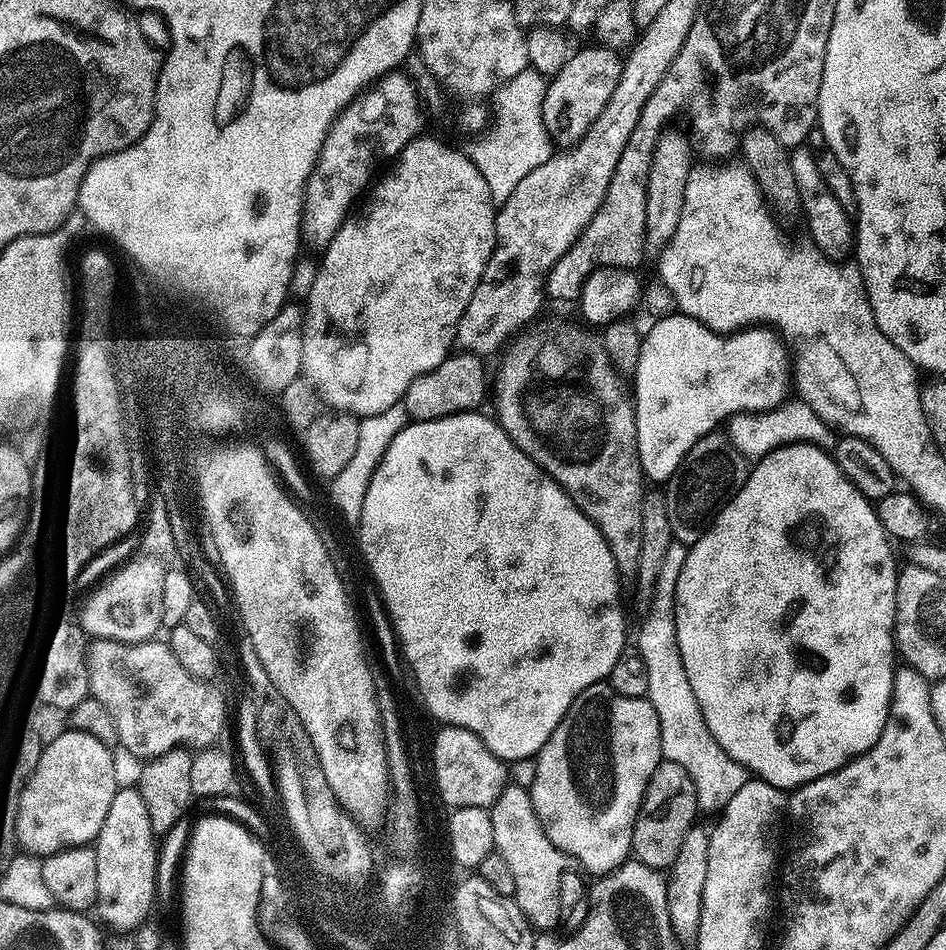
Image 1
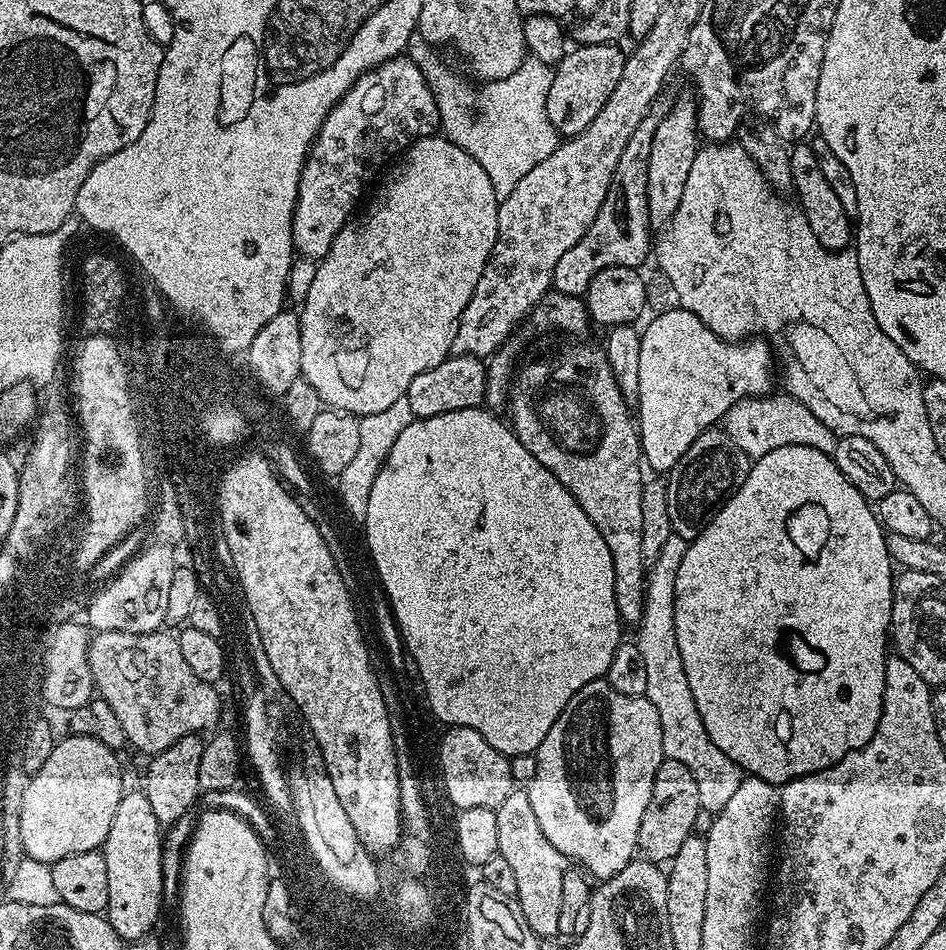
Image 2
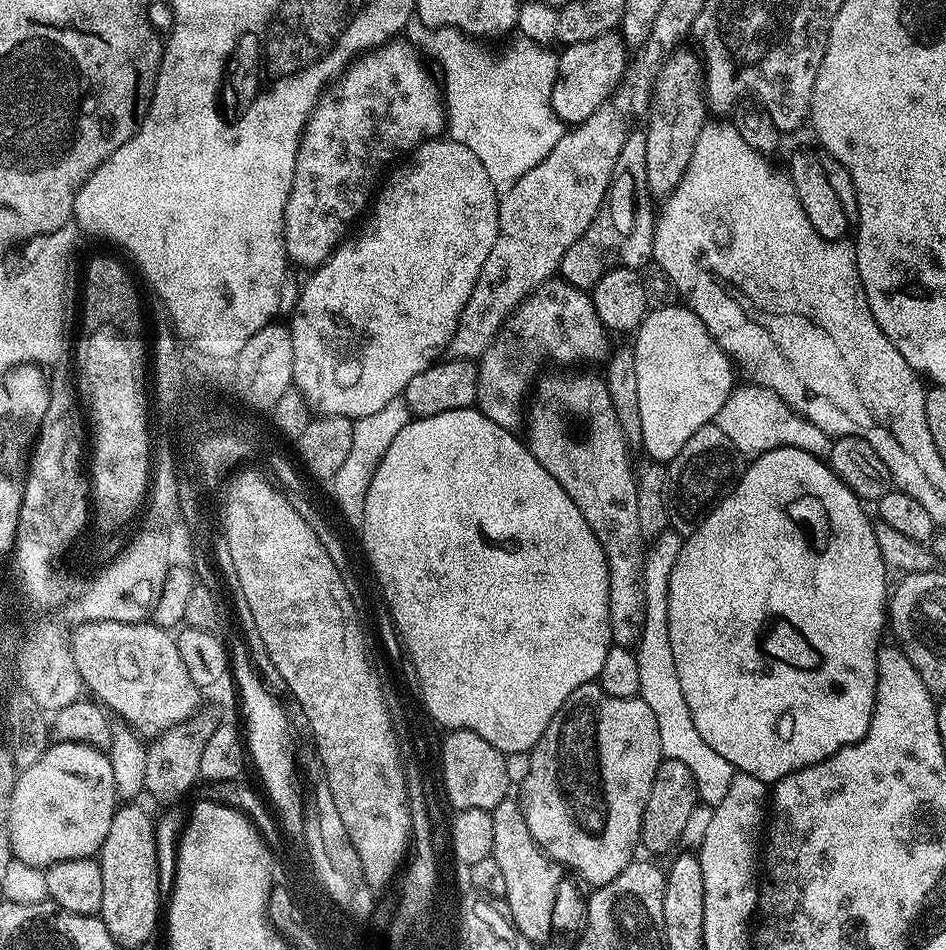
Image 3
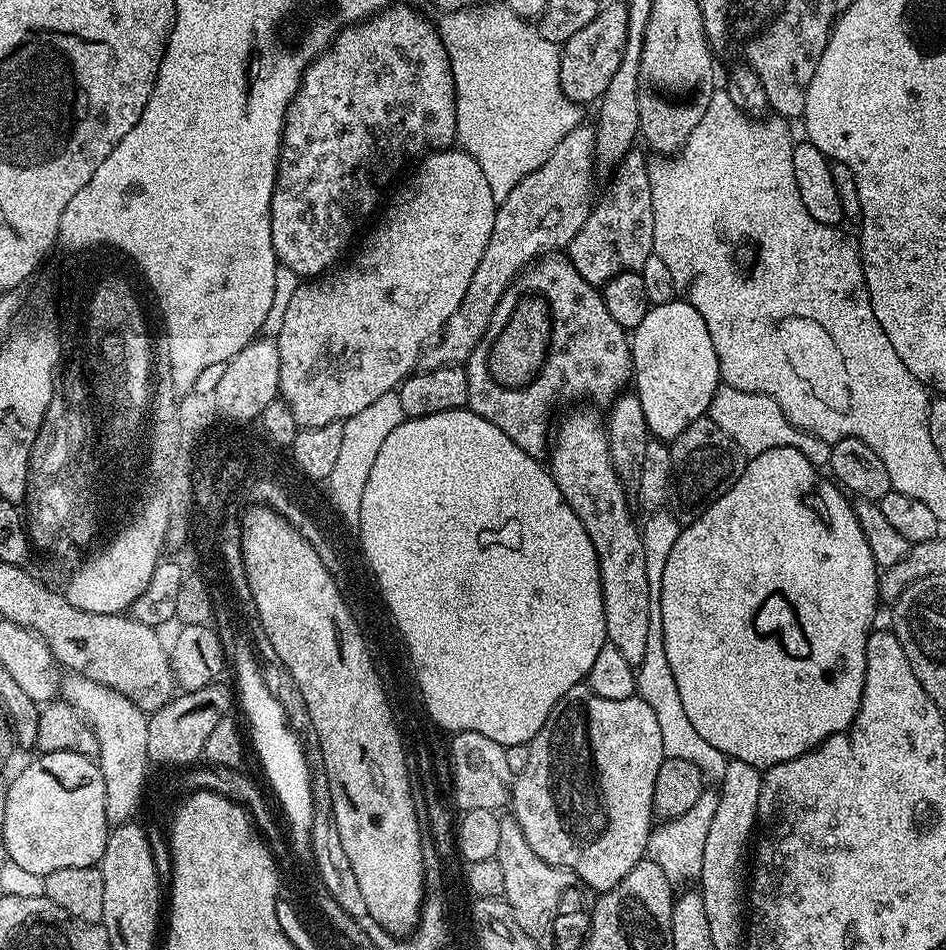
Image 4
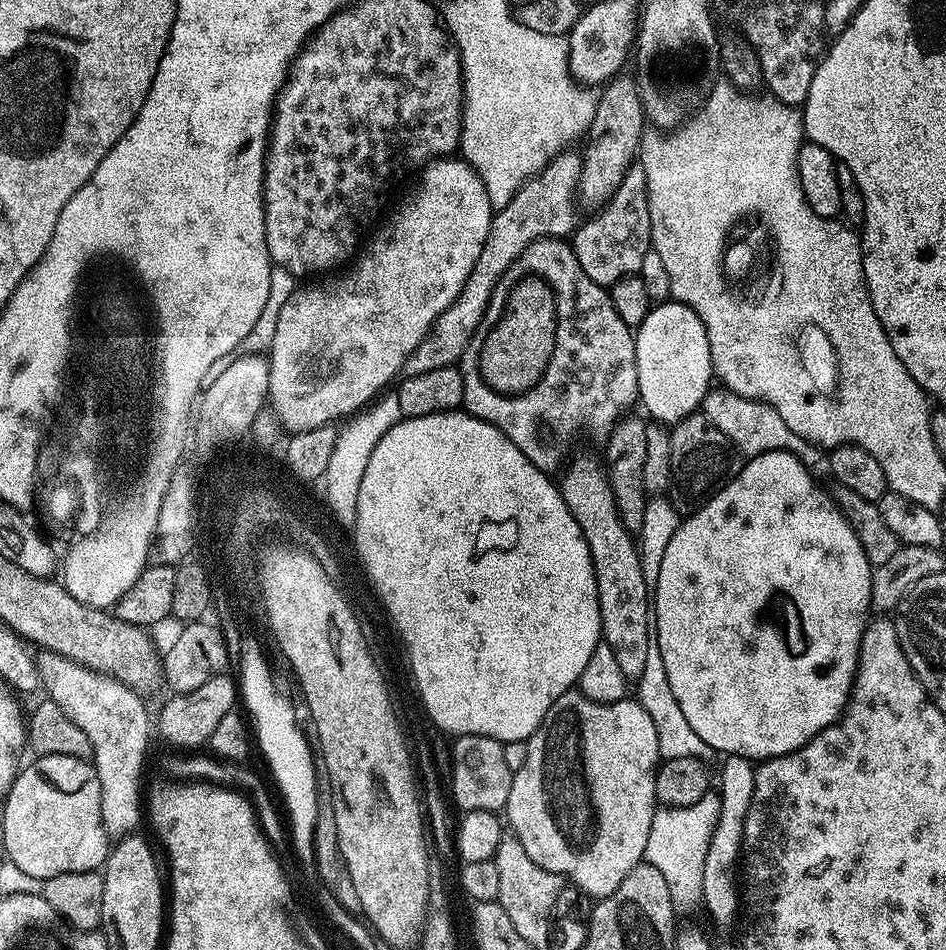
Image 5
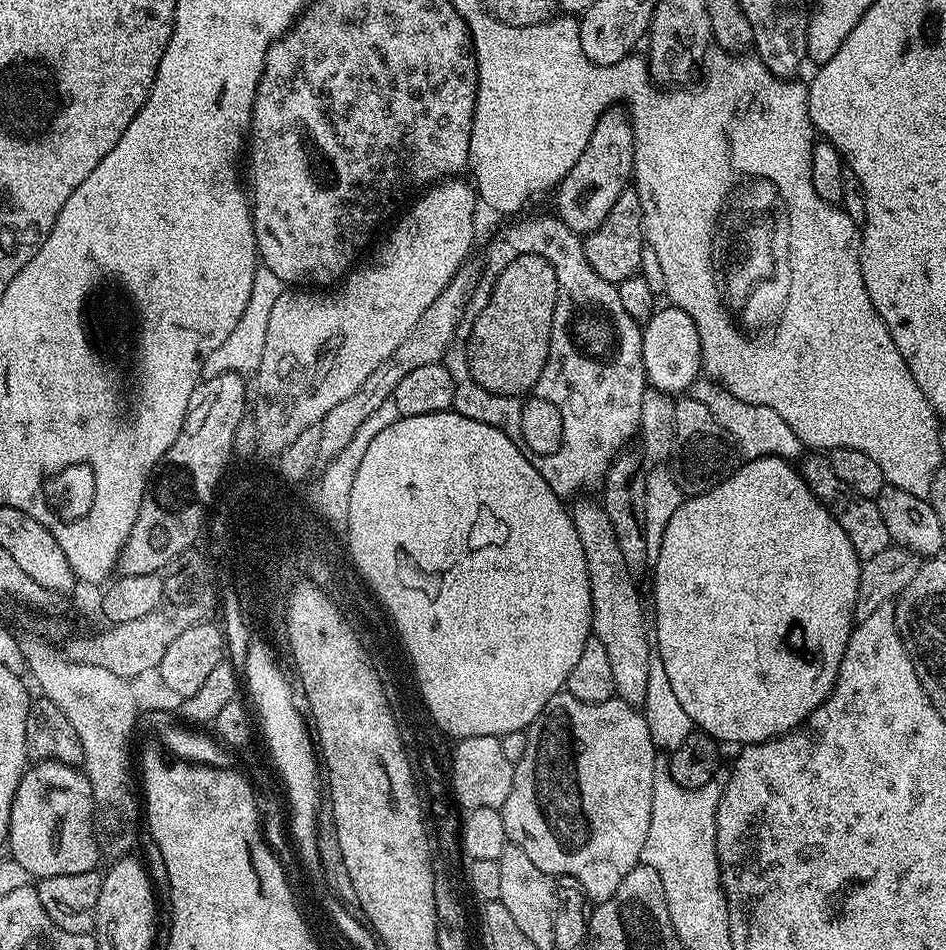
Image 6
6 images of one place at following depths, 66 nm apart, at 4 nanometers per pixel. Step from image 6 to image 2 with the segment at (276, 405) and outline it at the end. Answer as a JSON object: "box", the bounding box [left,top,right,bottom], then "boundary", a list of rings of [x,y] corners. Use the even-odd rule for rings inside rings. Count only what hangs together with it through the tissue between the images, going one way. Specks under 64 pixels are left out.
{"box":[298,134,500,418],"boundary":[[[443,134],[421,136],[419,140],[415,140],[399,157],[395,167],[396,166],[397,168],[392,172],[392,177],[377,190],[376,197],[374,197],[372,201],[370,201],[371,199],[367,201],[367,204],[369,204],[368,209],[364,212],[364,217],[362,217],[361,220],[359,220],[359,218],[353,219],[351,222],[345,224],[344,229],[334,238],[330,250],[324,255],[324,259],[315,265],[316,273],[313,274],[312,281],[308,284],[308,293],[304,296],[304,305],[298,308],[298,315],[300,318],[301,377],[320,396],[321,401],[323,401],[329,409],[338,412],[351,412],[352,415],[357,418],[369,416],[370,414],[378,414],[378,410],[387,410],[392,403],[405,399],[408,395],[410,382],[414,382],[414,378],[418,378],[418,374],[422,374],[422,370],[430,370],[434,366],[438,366],[438,362],[442,362],[450,355],[452,352],[452,343],[454,342],[454,334],[458,334],[458,322],[462,318],[462,310],[466,310],[466,306],[474,294],[474,286],[478,286],[478,278],[482,278],[482,270],[486,266],[486,262],[494,250],[496,235],[498,234],[498,210],[500,209],[500,205],[494,194],[494,186],[490,186],[490,177],[486,174],[486,170],[482,170],[482,166],[478,166],[476,159],[466,150],[459,148],[453,140],[449,140],[448,137]]]}

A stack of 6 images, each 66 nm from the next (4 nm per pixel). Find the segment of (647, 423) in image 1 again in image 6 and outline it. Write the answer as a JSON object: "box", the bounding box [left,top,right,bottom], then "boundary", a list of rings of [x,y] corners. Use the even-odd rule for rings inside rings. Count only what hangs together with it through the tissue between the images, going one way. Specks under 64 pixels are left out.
{"box":[642,307,701,394],"boundary":[[[661,307],[653,312],[642,331],[642,358],[646,380],[653,389],[667,394],[684,394],[691,389],[692,383],[701,375],[700,343],[698,332],[692,319],[681,308]]]}

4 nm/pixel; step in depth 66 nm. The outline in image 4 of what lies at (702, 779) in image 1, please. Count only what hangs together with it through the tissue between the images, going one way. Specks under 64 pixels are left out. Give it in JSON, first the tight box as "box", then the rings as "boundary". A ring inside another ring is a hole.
{"box":[636,510,728,782],"boundary":[[[668,510],[653,511],[649,520],[642,524],[640,537],[642,550],[646,554],[646,582],[650,582],[650,630],[646,633],[646,655],[638,665],[636,674],[636,690],[641,700],[654,710],[654,718],[658,718],[658,727],[662,733],[662,750],[667,758],[682,758],[686,762],[694,762],[704,775],[705,781],[719,782],[724,779],[728,757],[723,756],[694,726],[690,726],[690,718],[686,718],[686,709],[682,707],[682,698],[678,698],[678,685],[674,683],[674,674],[670,670],[670,662],[666,659],[666,646],[662,638],[662,570],[666,570],[666,558],[670,558],[670,550],[674,542],[678,542],[678,534],[682,527],[668,513]]]}

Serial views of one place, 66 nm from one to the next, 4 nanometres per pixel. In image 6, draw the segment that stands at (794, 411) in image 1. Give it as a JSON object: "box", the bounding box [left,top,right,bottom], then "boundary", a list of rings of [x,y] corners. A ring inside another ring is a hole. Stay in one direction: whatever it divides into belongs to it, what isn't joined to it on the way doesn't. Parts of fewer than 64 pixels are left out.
{"box":[690,378,806,462],"boundary":[[[698,378],[692,383],[690,396],[691,399],[702,402],[702,406],[706,406],[710,414],[714,414],[714,422],[722,426],[722,430],[736,445],[744,460],[780,456],[783,460],[796,462],[805,455],[806,449],[798,434],[794,434],[794,430],[790,430],[790,426],[786,426],[785,420],[775,410],[770,410],[770,406],[742,402],[742,398],[734,398],[730,390],[707,378]]]}

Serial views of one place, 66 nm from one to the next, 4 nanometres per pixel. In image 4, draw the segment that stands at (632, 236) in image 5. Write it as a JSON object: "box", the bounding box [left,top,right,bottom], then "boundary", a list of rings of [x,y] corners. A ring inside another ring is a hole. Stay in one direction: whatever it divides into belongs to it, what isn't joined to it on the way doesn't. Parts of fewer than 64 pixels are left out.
{"box":[567,150,654,286],"boundary":[[[639,150],[628,152],[614,170],[616,177],[608,193],[601,200],[599,197],[582,230],[578,230],[569,242],[567,263],[572,264],[586,282],[603,286],[610,278],[623,272],[639,272],[642,266],[646,266],[646,258],[654,255],[654,210],[649,163],[649,157],[644,157]]]}

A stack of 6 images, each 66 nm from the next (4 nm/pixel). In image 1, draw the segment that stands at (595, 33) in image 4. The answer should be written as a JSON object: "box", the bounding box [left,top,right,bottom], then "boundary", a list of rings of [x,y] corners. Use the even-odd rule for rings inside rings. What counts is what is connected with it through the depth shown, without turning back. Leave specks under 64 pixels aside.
{"box":[542,46,622,150],"boundary":[[[595,46],[585,52],[573,51],[562,71],[547,81],[542,102],[542,118],[553,145],[560,150],[571,149],[590,130],[620,81],[622,56],[619,51]]]}

